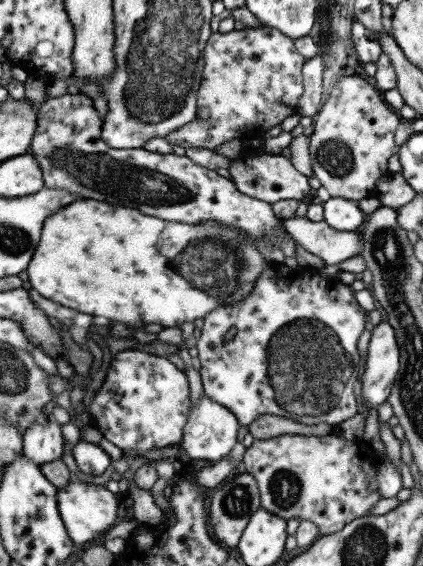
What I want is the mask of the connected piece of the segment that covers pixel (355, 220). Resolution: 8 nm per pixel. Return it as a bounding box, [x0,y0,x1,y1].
[322,197,366,231]

